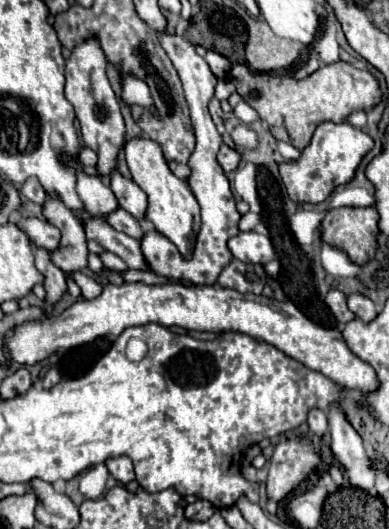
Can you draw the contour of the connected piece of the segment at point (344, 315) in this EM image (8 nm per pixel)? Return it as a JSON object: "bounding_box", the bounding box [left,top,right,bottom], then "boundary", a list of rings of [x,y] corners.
{"bounding_box":[324,289,354,324],"boundary":[[[331,289],[324,301],[340,324],[346,324],[346,322],[350,322],[354,318],[354,314],[346,306],[346,296],[339,290]]]}

